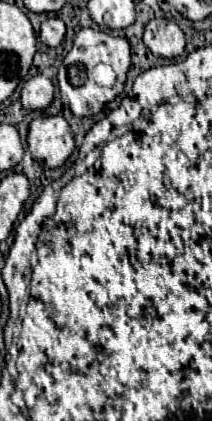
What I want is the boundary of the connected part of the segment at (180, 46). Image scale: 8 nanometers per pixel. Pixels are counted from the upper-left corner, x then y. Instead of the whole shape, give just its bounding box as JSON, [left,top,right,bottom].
[144,19,186,59]

